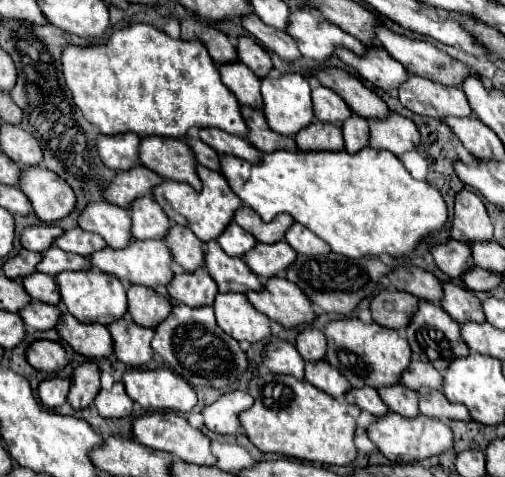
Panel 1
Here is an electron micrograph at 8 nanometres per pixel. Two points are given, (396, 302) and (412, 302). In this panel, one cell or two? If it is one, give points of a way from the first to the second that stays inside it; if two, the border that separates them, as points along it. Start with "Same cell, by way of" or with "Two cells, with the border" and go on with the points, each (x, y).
Same cell, by way of (404, 304)

